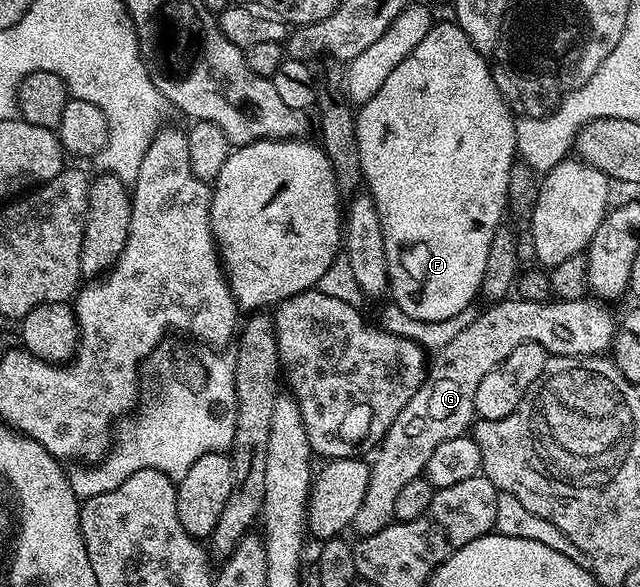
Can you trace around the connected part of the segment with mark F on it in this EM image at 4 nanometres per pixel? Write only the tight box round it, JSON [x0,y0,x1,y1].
[356,23,517,324]

